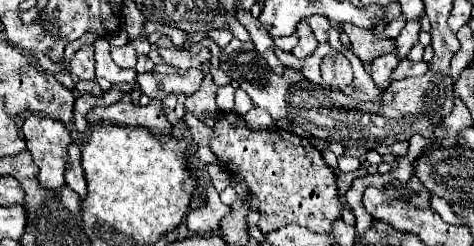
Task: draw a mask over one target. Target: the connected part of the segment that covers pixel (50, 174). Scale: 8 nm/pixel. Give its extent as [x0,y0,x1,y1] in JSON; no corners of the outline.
[23,115,71,189]

